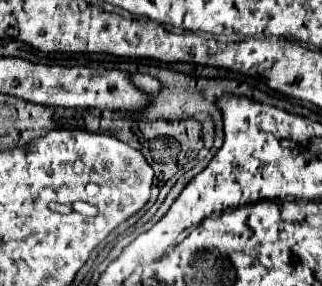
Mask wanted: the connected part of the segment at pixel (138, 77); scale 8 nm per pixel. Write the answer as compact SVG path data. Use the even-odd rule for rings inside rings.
M134 73L130 75L134 79L134 83L138 83L138 87L142 87L142 91L150 91L150 95L158 95L162 91L162 83L146 73Z

